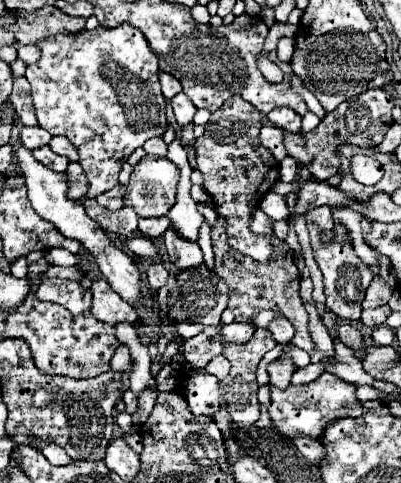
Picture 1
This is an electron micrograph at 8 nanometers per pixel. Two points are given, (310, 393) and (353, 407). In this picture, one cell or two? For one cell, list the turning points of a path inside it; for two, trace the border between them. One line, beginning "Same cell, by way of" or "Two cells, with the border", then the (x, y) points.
Same cell, by way of (310, 391)

